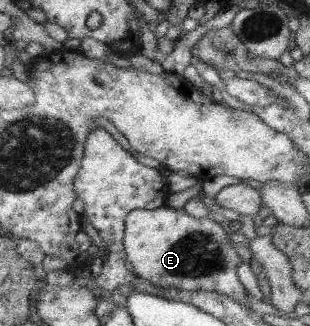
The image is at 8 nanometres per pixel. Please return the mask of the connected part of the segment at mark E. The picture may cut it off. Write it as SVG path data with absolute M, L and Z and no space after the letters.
M168 206L158 209L136 209L127 216L125 248L127 257L133 265L136 277L149 280L153 285L163 289L182 289L189 291L220 292L228 298L240 302L250 309L247 302L248 291L238 278L238 264L242 262L230 241L230 234L225 224L218 224L210 218L192 218L184 208L174 209Z

